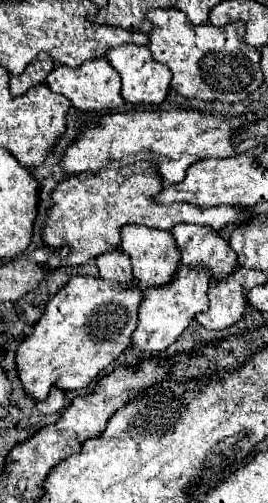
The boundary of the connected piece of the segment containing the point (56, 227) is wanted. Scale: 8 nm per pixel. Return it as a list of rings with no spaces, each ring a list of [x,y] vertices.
[[[112,162],[110,166],[94,174],[92,172],[84,174],[84,180],[80,176],[70,176],[62,180],[50,194],[52,206],[46,210],[46,220],[42,224],[42,240],[46,246],[60,250],[64,266],[80,266],[102,252],[116,250],[120,244],[120,226],[124,224],[142,224],[150,228],[172,230],[180,222],[190,222],[200,226],[212,226],[216,232],[220,232],[228,224],[246,222],[244,210],[234,206],[222,206],[222,208],[200,208],[190,204],[160,206],[152,200],[152,196],[160,190],[162,180],[154,172],[154,166],[150,166],[148,162],[138,162],[124,168]]]

